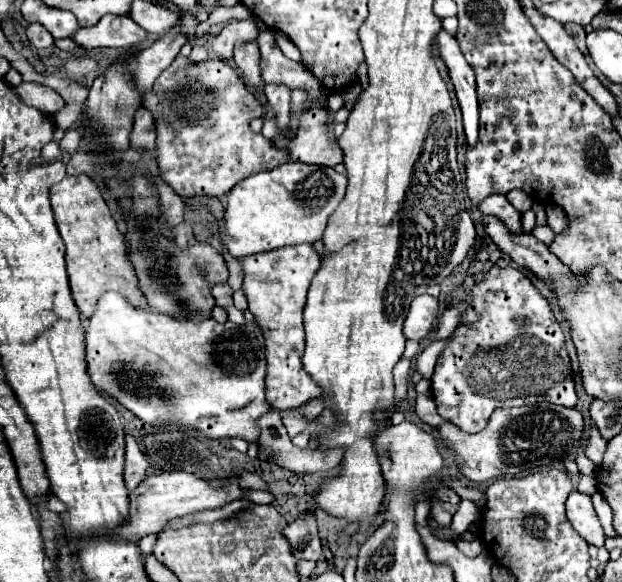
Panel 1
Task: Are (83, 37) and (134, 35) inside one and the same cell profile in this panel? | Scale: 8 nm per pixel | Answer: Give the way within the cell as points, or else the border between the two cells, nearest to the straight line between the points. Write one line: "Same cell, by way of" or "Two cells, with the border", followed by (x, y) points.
Same cell, by way of (129, 39)

